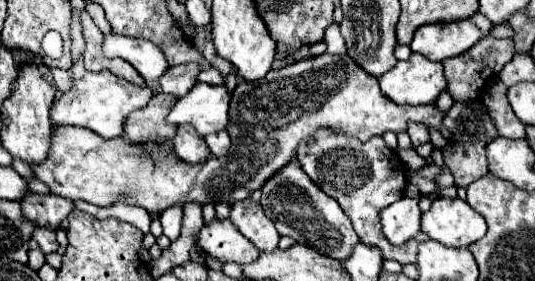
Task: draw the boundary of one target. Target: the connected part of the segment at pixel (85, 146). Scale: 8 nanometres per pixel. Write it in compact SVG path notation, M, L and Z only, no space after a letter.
M346 54L344 56L316 56L308 60L294 62L282 70L270 70L264 80L256 82L240 82L236 90L232 92L232 104L230 104L230 122L226 126L232 146L230 152L224 158L218 158L218 164L214 164L214 156L210 156L202 164L184 164L174 154L164 156L158 150L150 150L142 144L132 144L124 140L122 136L106 140L102 136L96 136L92 130L86 128L54 128L52 134L52 146L48 162L38 164L34 170L36 178L40 178L52 194L70 198L70 200L86 200L96 206L114 206L114 204L130 204L146 208L152 214L164 212L168 206L184 206L188 202L198 204L234 204L240 200L250 198L250 194L264 186L268 178L272 178L280 168L284 168L292 158L296 148L302 142L308 142L314 138L314 132L320 128L328 128L332 134L344 134L350 138L358 138L360 142L370 140L372 136L382 136L384 132L404 132L408 128L408 122L424 122L428 126L434 126L442 132L444 138L448 138L448 132L444 132L442 126L444 114L436 110L436 106L398 106L392 100L388 100L378 86L378 80L364 72L358 64L354 64Z

